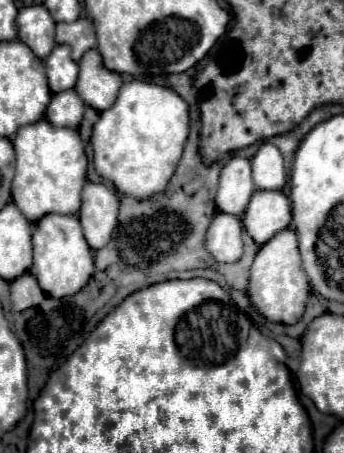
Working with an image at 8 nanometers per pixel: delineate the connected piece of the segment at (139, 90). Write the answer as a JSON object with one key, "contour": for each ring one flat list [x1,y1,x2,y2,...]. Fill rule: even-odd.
{"contour":[[130,80,122,84,120,94,112,108,100,112,100,120,92,130,92,148,94,148,94,166,96,172,114,182,114,186,136,200,146,200,162,192,176,170,176,164,182,156,184,142,188,138,188,104,172,90,158,84,148,84,140,80]]}

